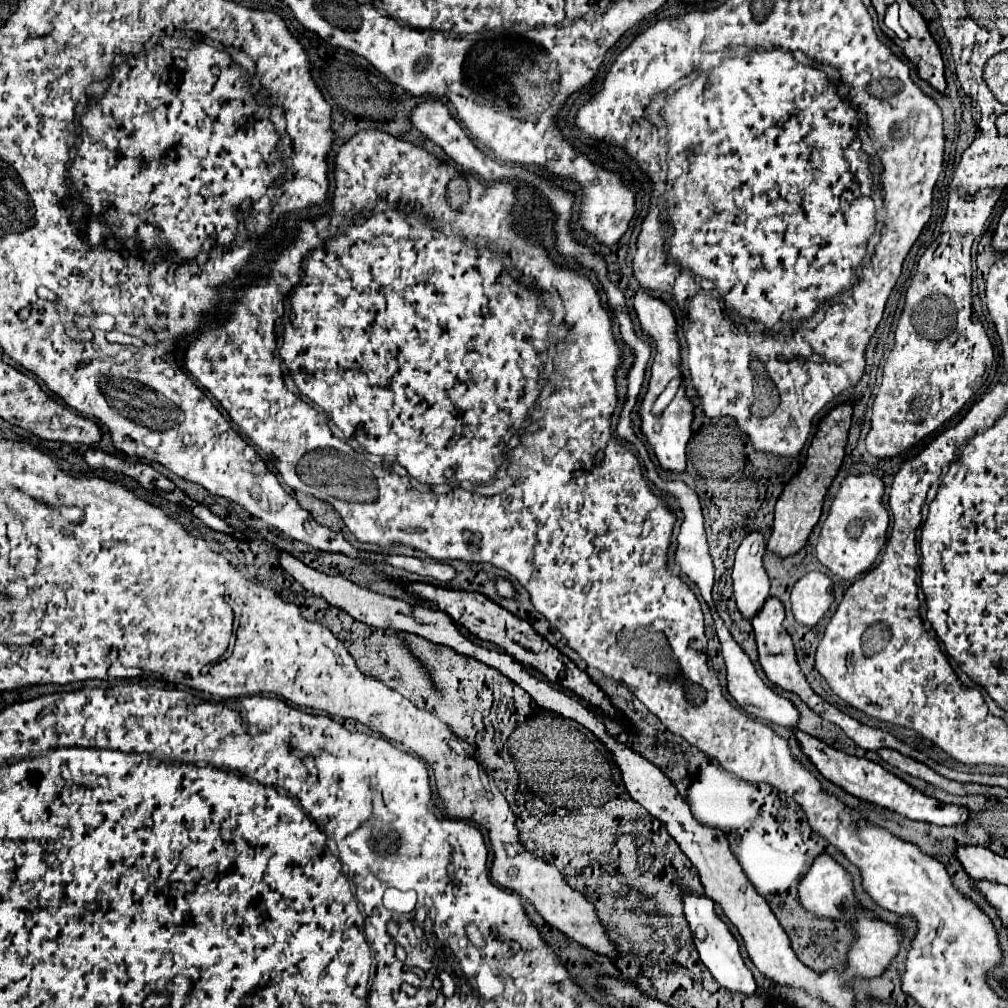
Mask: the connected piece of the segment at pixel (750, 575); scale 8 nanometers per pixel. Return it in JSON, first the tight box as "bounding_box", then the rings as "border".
{"bounding_box":[733,533,769,621],"border":[[[749,533],[735,553],[733,599],[739,613],[751,621],[769,599],[769,579],[763,569],[765,539],[761,533]]]}

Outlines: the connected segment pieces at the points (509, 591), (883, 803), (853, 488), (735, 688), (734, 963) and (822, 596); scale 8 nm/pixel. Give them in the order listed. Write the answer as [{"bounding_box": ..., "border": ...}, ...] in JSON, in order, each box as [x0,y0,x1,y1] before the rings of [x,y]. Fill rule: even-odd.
[{"bounding_box":[493,577,517,599],"border":[[[493,577],[495,581],[495,589],[497,589],[497,595],[503,597],[503,599],[515,599],[517,597],[517,589],[513,587],[513,583],[505,577]]]},{"bounding_box":[795,731,971,827],"border":[[[795,731],[795,737],[801,745],[801,749],[805,751],[805,755],[815,763],[815,767],[821,771],[821,775],[825,775],[829,781],[833,781],[835,785],[839,785],[841,789],[845,789],[847,793],[865,799],[869,803],[875,803],[879,807],[891,809],[907,819],[913,821],[925,821],[925,823],[933,823],[933,825],[941,825],[941,827],[949,827],[949,825],[967,825],[971,811],[963,805],[947,805],[937,801],[935,797],[923,795],[921,791],[913,789],[909,783],[905,783],[903,779],[899,779],[897,775],[889,773],[887,769],[883,769],[879,763],[869,761],[869,759],[859,759],[853,755],[847,755],[843,751],[837,751],[833,747],[829,747],[827,743],[803,733],[803,731]]]},{"bounding_box":[815,475,889,581],"border":[[[849,475],[843,479],[841,489],[835,495],[815,551],[819,561],[845,581],[851,581],[869,571],[887,543],[889,513],[883,505],[883,493],[883,481],[877,475]]]},{"bounding_box":[715,619,801,729],"border":[[[715,619],[715,629],[717,629],[717,637],[721,641],[721,651],[723,651],[723,657],[725,657],[725,665],[727,665],[727,689],[729,689],[729,695],[741,705],[741,709],[745,709],[749,715],[755,715],[757,719],[767,719],[771,723],[777,723],[781,727],[787,727],[787,729],[797,729],[799,725],[799,719],[801,719],[801,713],[797,711],[797,707],[781,697],[779,693],[775,693],[771,687],[767,687],[763,683],[763,679],[759,679],[757,671],[755,671],[755,665],[751,663],[749,655],[739,647],[739,643],[731,637],[731,633],[727,631],[727,627],[723,625],[721,619]]]},{"bounding_box":[683,893,757,997],"border":[[[683,893],[683,901],[685,901],[685,917],[689,921],[695,947],[699,951],[701,961],[711,971],[713,979],[723,989],[729,989],[729,991],[735,991],[735,993],[741,993],[747,997],[757,995],[757,983],[753,979],[753,973],[743,963],[737,939],[731,935],[729,927],[717,917],[717,913],[713,909],[713,901],[705,895],[691,895],[691,893]]]},{"bounding_box":[791,571,833,627],"border":[[[819,571],[803,575],[791,591],[791,609],[795,619],[805,627],[815,627],[833,603],[831,579]]]}]

